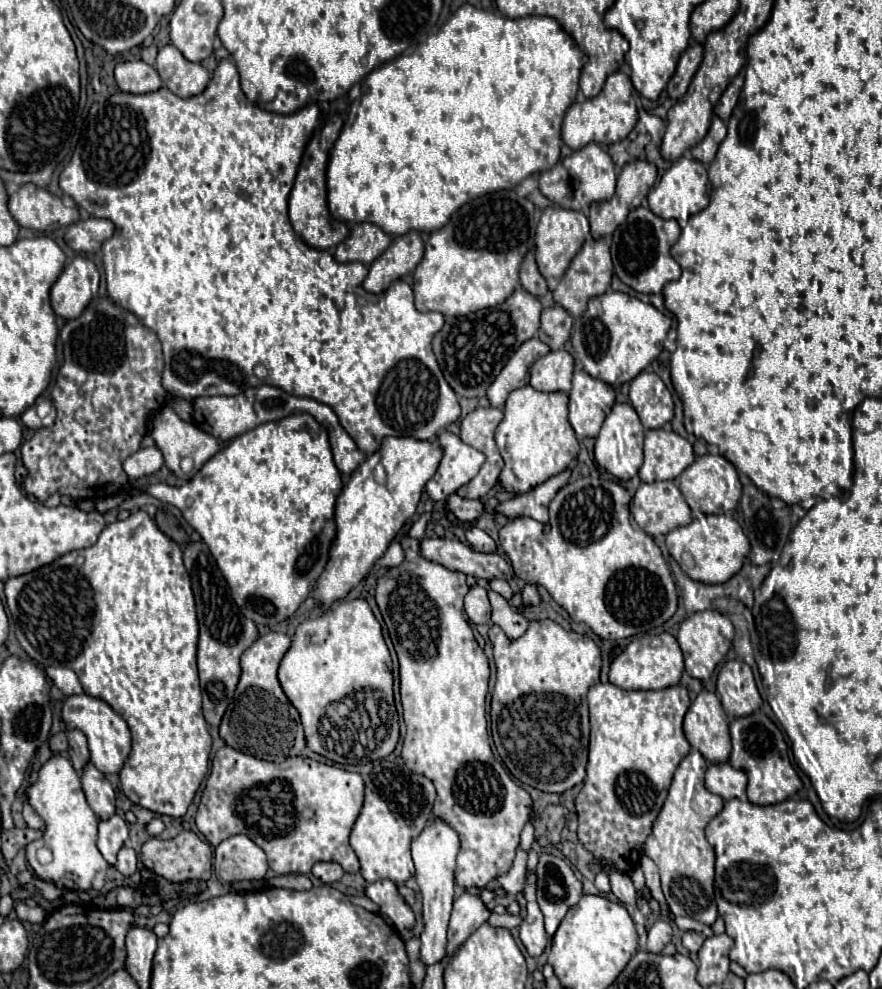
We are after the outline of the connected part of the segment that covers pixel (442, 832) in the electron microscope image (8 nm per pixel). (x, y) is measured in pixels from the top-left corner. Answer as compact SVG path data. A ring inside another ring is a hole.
M431 818L419 836L411 840L411 856L415 864L415 880L423 896L423 932L421 932L421 958L425 964L435 964L445 956L447 924L453 908L455 888L455 858L459 852L459 836L441 818Z

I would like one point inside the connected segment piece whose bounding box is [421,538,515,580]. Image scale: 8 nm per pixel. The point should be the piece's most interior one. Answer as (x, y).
(452, 554)

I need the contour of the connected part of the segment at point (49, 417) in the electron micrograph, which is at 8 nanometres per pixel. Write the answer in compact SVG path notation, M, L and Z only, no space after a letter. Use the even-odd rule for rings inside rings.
M33 404L33 406L21 416L21 420L23 420L23 424L25 424L27 428L33 428L33 430L37 430L37 428L47 428L47 426L51 426L51 424L55 422L55 410L49 408L47 414L43 416L43 414L37 412L37 404Z

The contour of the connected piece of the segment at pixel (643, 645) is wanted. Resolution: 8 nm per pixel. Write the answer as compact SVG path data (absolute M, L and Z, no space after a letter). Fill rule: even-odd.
M669 632L635 636L629 646L611 662L609 682L623 690L661 690L679 684L683 674L683 652L677 638Z

